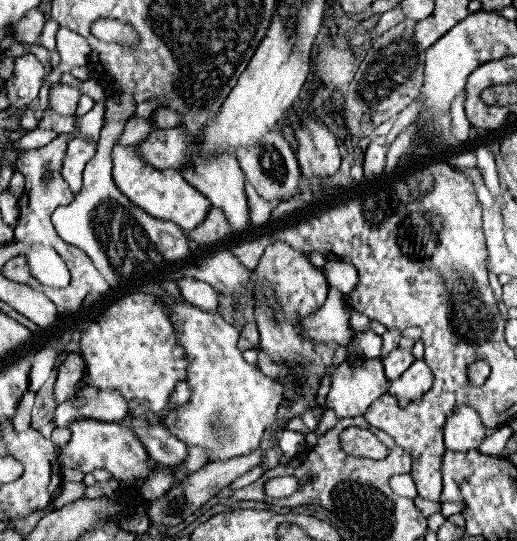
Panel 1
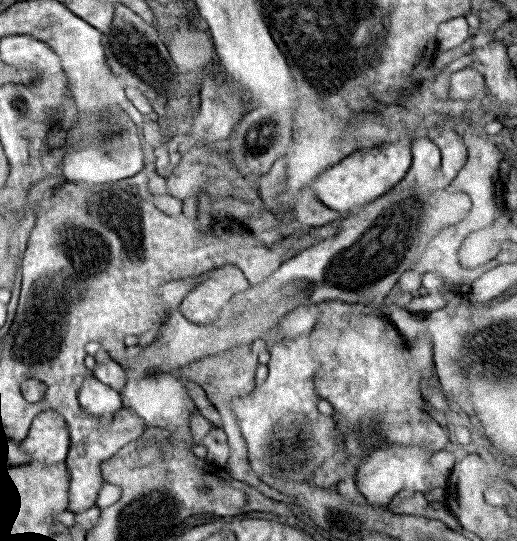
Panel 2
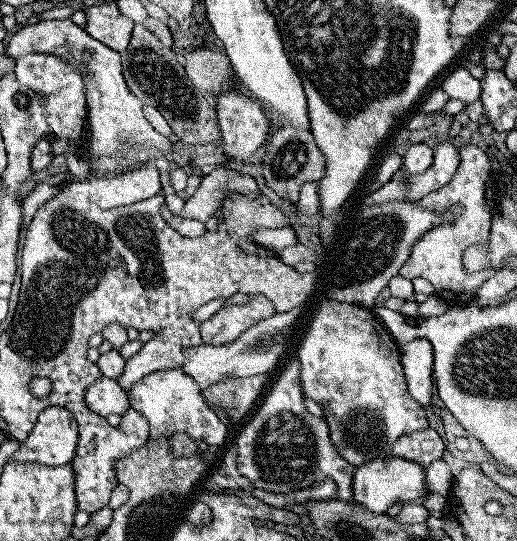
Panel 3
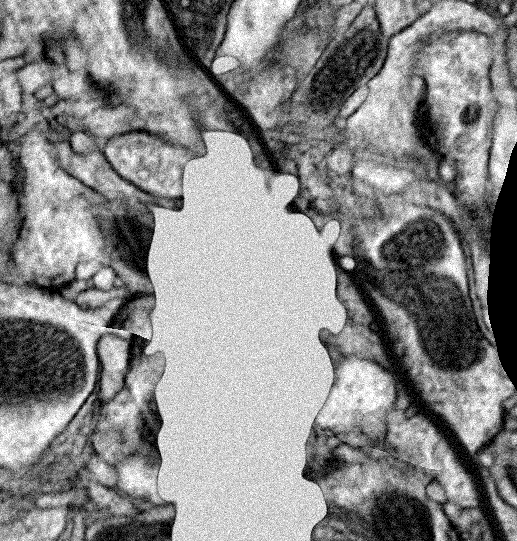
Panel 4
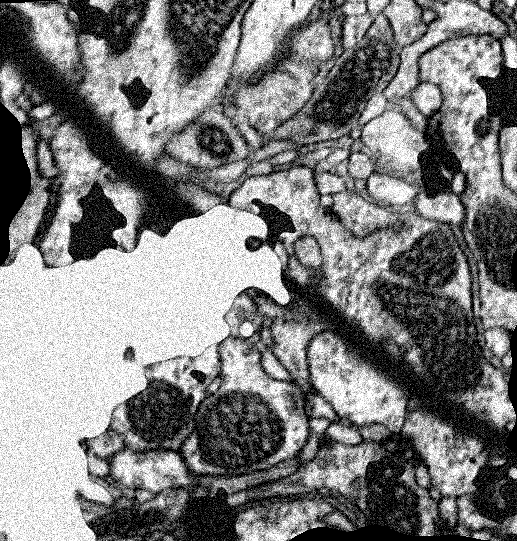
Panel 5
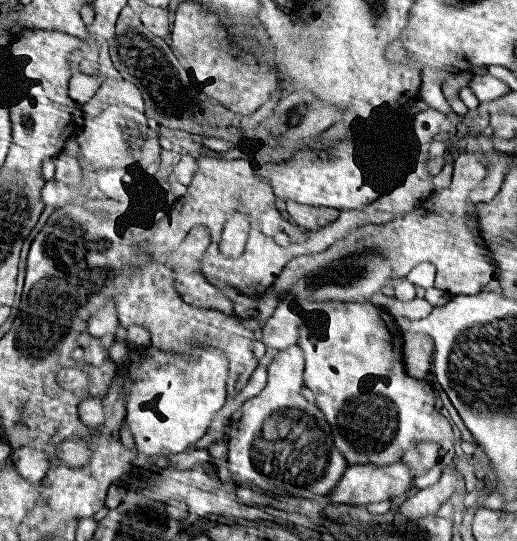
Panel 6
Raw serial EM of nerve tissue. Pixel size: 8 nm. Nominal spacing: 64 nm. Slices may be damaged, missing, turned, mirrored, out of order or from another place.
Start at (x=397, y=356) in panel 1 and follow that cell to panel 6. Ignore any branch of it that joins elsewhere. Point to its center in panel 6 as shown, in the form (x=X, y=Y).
(x=94, y=353)

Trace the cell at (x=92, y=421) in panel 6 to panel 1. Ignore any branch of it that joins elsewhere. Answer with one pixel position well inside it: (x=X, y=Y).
(x=416, y=381)

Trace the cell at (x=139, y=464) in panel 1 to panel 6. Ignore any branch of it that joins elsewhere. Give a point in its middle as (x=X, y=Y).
(x=361, y=484)

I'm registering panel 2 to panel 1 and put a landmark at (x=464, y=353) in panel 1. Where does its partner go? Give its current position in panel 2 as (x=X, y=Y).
(x=44, y=370)

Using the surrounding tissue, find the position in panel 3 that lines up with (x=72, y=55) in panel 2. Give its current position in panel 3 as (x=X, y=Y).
(x=89, y=75)

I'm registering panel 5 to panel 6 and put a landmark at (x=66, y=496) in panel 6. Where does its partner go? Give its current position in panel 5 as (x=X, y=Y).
(x=468, y=474)

